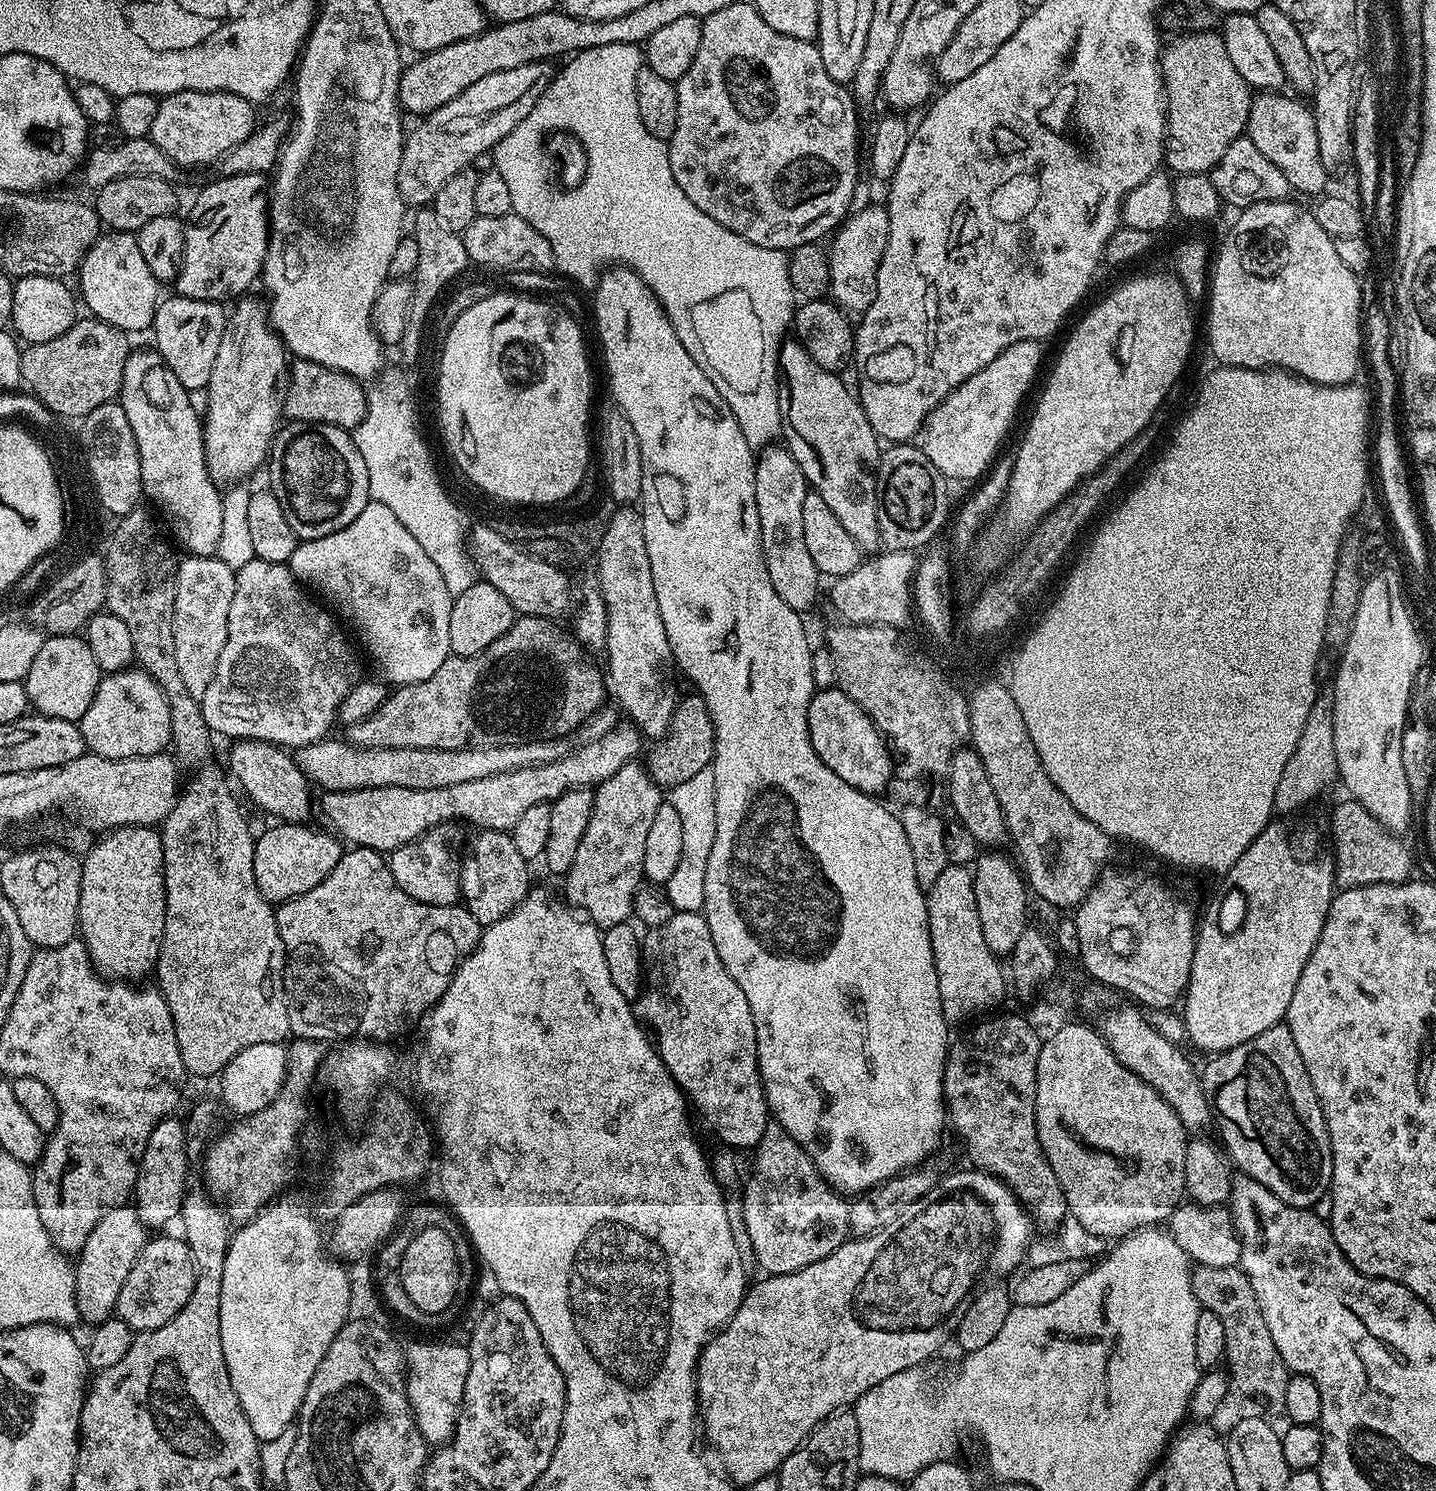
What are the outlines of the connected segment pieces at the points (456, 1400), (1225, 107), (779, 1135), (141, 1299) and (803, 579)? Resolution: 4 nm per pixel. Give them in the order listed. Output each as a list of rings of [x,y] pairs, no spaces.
[[[412,1344],[404,1348],[404,1363],[406,1365],[406,1383],[408,1386],[408,1401],[412,1413],[424,1439],[432,1446],[443,1446],[456,1433],[456,1419],[460,1413],[460,1404],[464,1401],[466,1376],[470,1374],[470,1354],[467,1347],[461,1344]]]
[[[1219,31],[1211,32],[1189,32],[1180,34],[1175,37],[1176,41],[1172,45],[1165,47],[1160,54],[1160,75],[1164,82],[1164,94],[1166,97],[1166,115],[1168,118],[1168,130],[1166,133],[1166,147],[1164,150],[1163,163],[1169,164],[1176,174],[1208,174],[1211,173],[1213,166],[1222,158],[1222,154],[1226,154],[1226,150],[1230,150],[1230,142],[1234,142],[1240,136],[1245,135],[1248,127],[1248,119],[1250,118],[1250,106],[1252,105],[1253,89],[1238,74],[1238,70],[1234,68],[1234,62],[1230,62],[1230,54],[1226,54],[1226,46],[1224,45],[1223,35]]]
[[[769,1122],[766,1134],[762,1134],[760,1143],[754,1149],[752,1173],[742,1189],[742,1196],[744,1232],[752,1243],[752,1252],[760,1263],[761,1273],[781,1276],[806,1270],[806,1266],[814,1266],[814,1262],[822,1262],[822,1258],[834,1254],[834,1250],[849,1239],[849,1201],[825,1182],[810,1154],[806,1154],[806,1150],[802,1150],[802,1146],[798,1146],[798,1142],[794,1142],[794,1138],[790,1138],[790,1134],[778,1123]]]
[[[156,1234],[144,1245],[142,1254],[134,1258],[126,1283],[118,1293],[115,1315],[137,1333],[149,1332],[158,1326],[166,1326],[190,1298],[196,1285],[196,1267],[187,1242],[179,1235]]]
[[[768,446],[756,456],[756,501],[764,561],[770,582],[774,590],[778,590],[778,598],[801,614],[807,614],[815,606],[822,581],[821,572],[814,566],[814,558],[810,558],[802,531],[802,502],[806,502],[809,490],[808,479],[787,447]]]

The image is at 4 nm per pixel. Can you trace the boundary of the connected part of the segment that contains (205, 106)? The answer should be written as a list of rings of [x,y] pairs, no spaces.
[[[186,90],[175,92],[163,97],[158,106],[158,114],[154,114],[154,126],[150,133],[150,139],[166,154],[177,169],[200,168],[203,164],[215,165],[224,159],[224,155],[231,150],[235,144],[241,142],[256,130],[256,112],[253,101],[242,98],[233,92],[199,92],[198,90]]]

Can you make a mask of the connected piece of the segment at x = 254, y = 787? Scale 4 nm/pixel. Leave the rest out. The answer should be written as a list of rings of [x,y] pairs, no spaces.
[[[241,740],[228,752],[228,764],[236,775],[244,792],[264,812],[276,816],[277,821],[299,824],[307,821],[308,815],[314,812],[313,789],[304,771],[296,765],[295,759],[279,744],[271,744],[265,740]]]

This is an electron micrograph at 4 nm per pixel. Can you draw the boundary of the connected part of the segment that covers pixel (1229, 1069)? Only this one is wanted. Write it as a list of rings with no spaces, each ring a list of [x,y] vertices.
[[[1287,1023],[1270,1026],[1270,1030],[1262,1030],[1258,1038],[1250,1038],[1250,1042],[1242,1042],[1242,1046],[1234,1046],[1209,1060],[1212,1061],[1200,1072],[1200,1081],[1212,1108],[1214,1128],[1224,1139],[1229,1161],[1243,1175],[1254,1178],[1282,1198],[1284,1204],[1311,1209],[1331,1189],[1332,1147],[1318,1094],[1314,1094],[1310,1074],[1306,1074],[1302,1054],[1298,1054],[1298,1046],[1294,1046],[1294,1034],[1290,1034]]]

